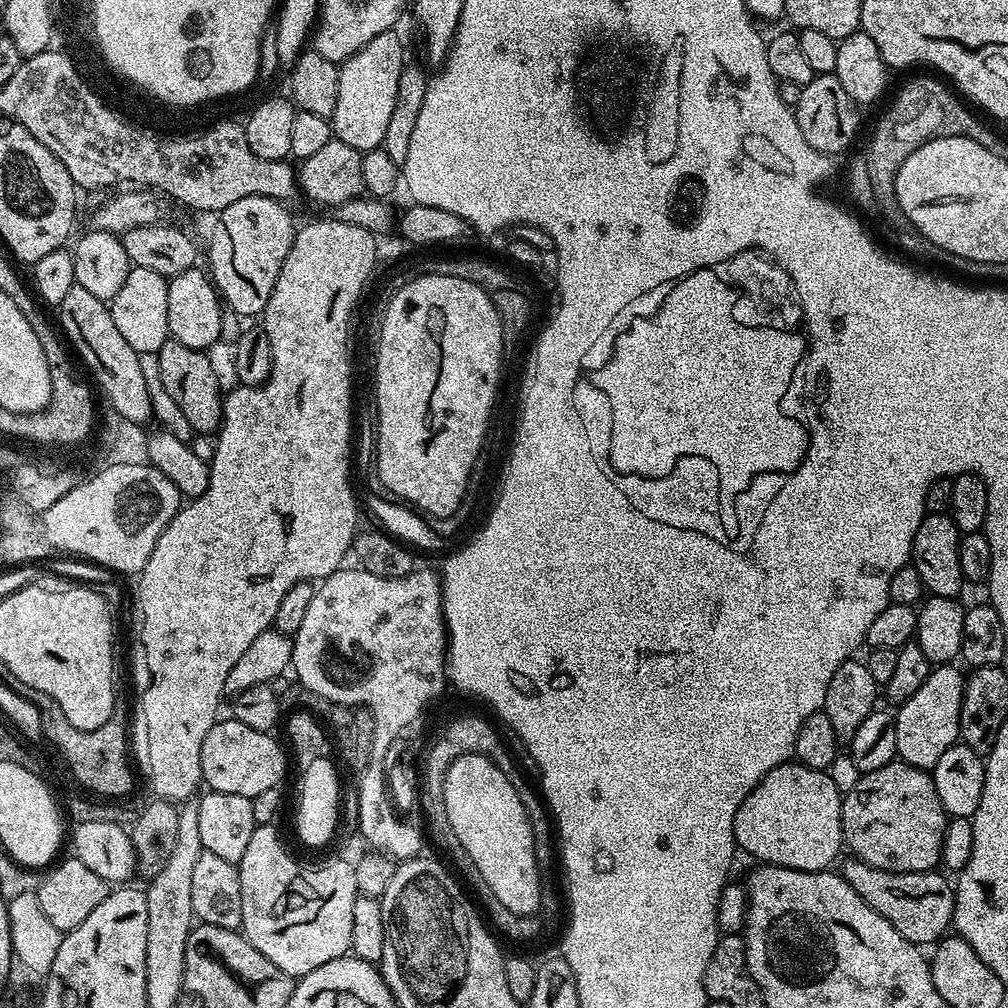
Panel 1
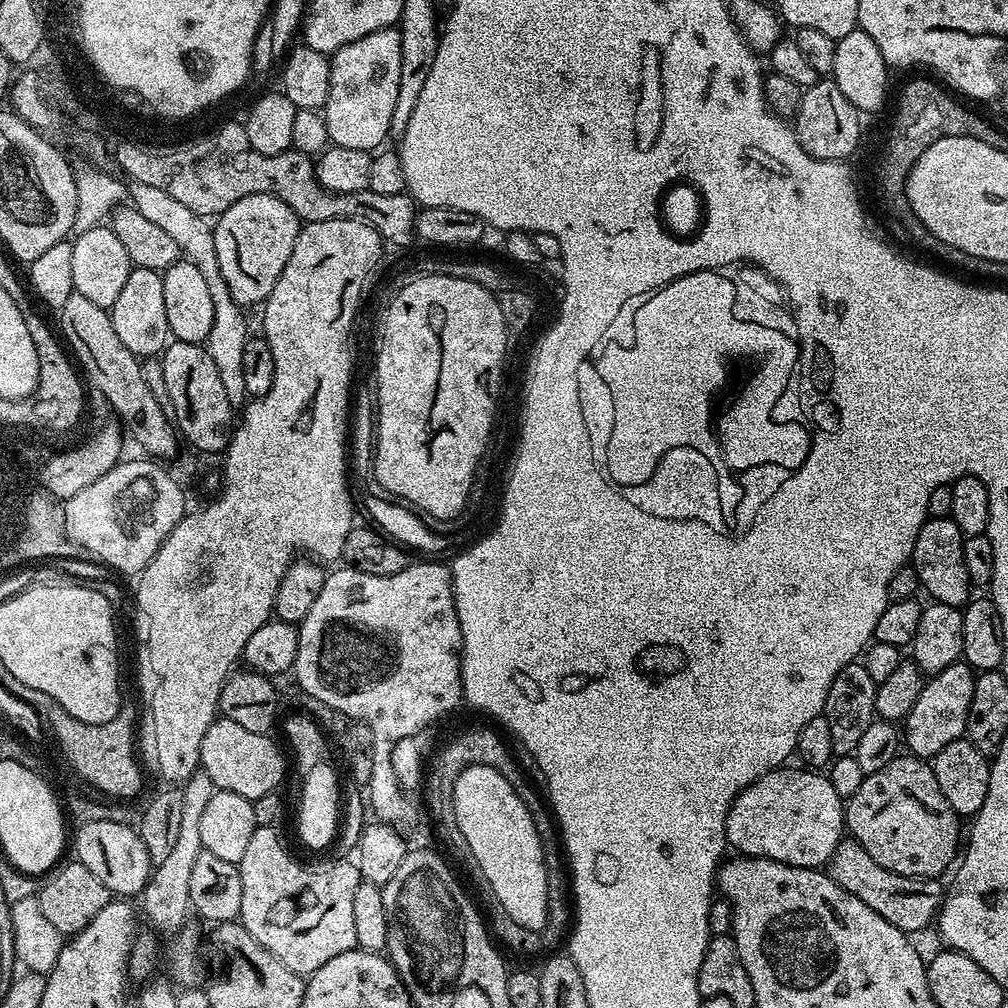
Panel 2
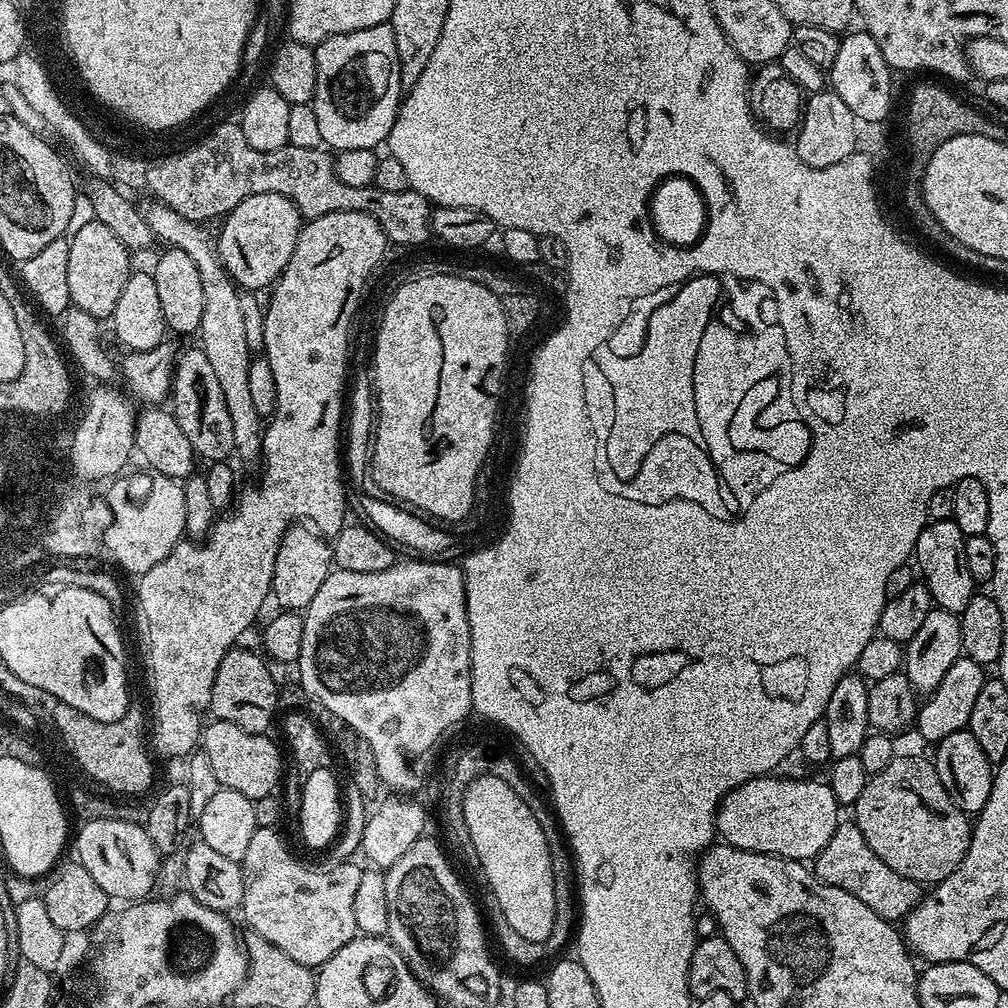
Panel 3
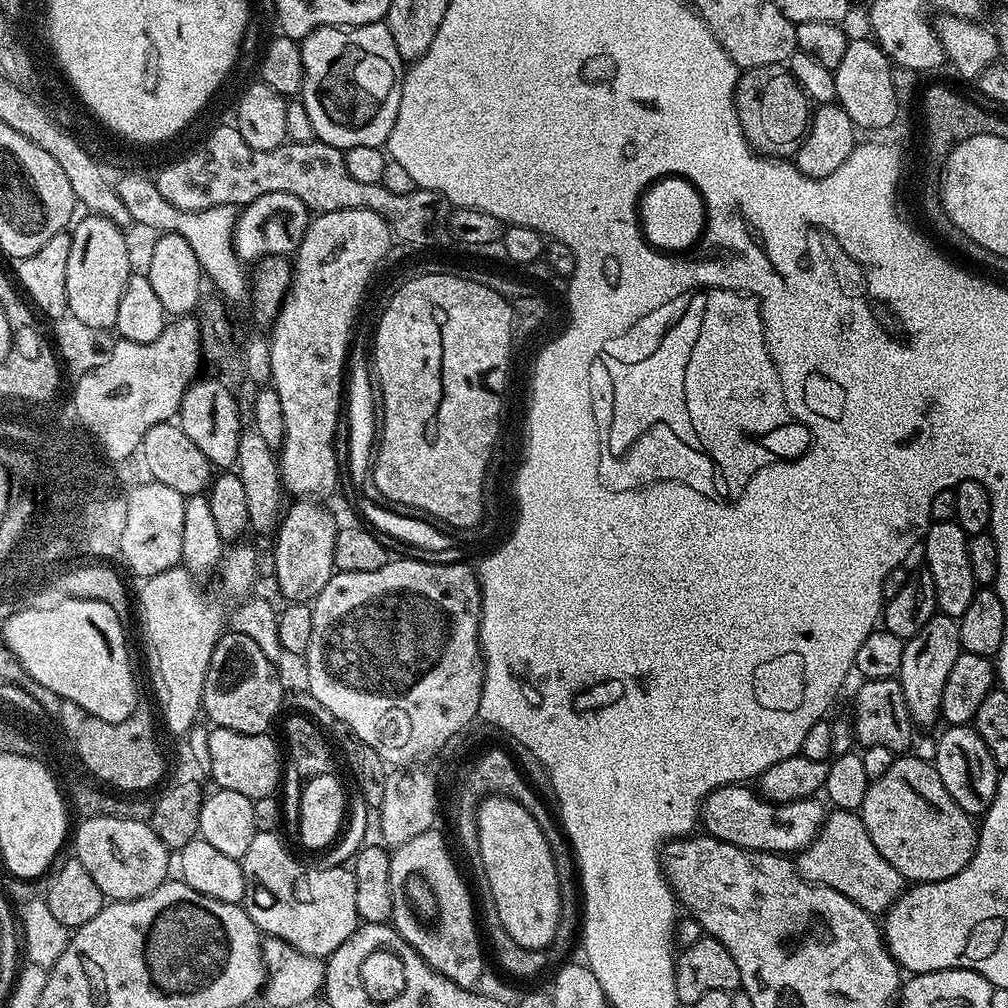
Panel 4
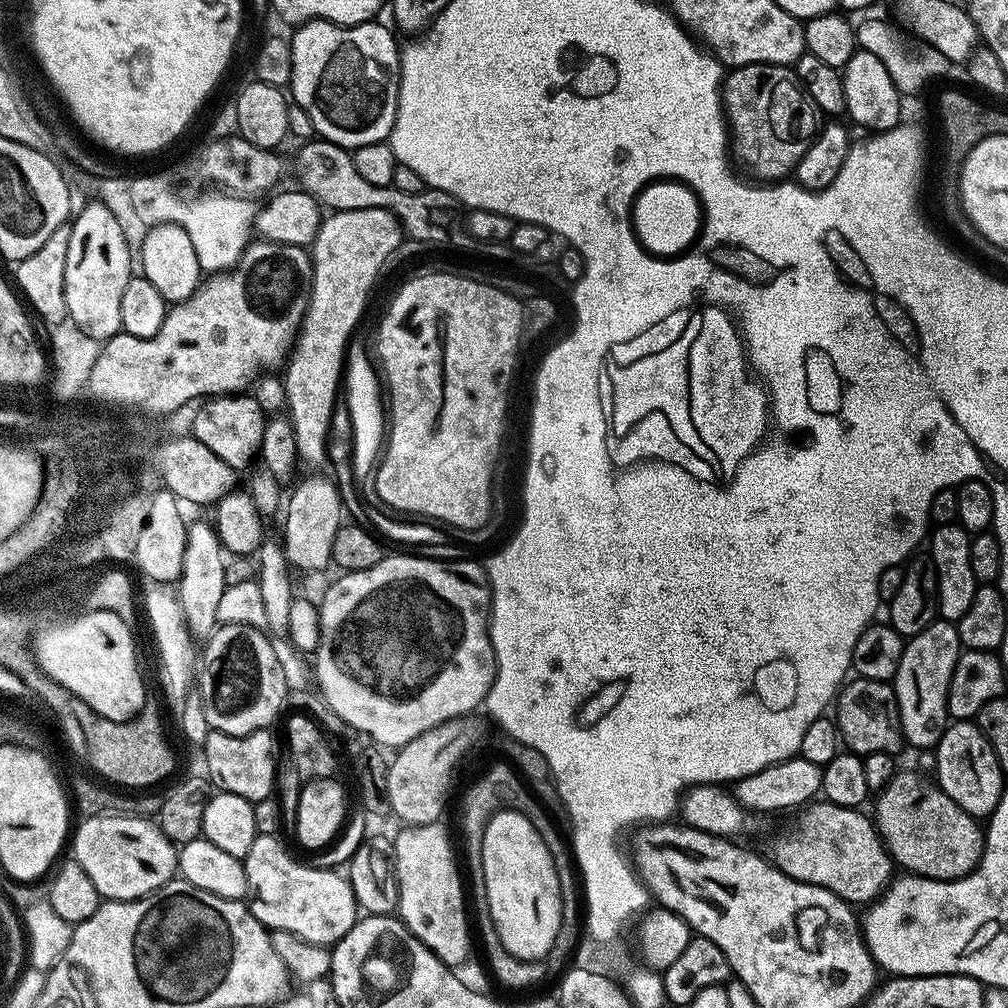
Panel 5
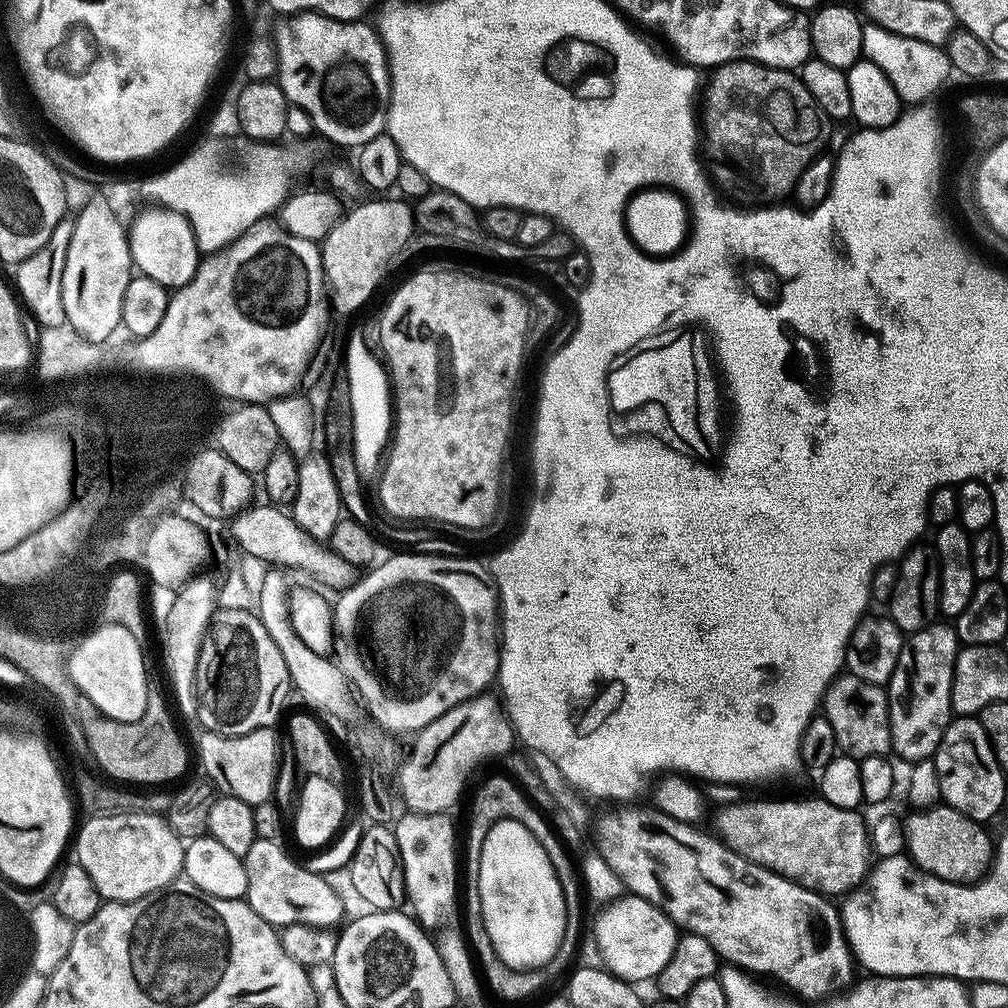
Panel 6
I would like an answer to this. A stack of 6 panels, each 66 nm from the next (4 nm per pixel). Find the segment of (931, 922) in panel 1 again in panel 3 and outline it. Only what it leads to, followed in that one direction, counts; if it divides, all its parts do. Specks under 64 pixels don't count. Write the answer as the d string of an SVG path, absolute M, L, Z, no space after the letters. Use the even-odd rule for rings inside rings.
M854 822L837 824L830 842L826 842L824 849L816 855L814 875L822 884L846 890L846 894L854 894L854 898L870 906L874 914L893 922L903 921L911 914L922 895L921 884L890 870L890 866L886 866L886 862L882 862L882 858L878 858L870 846L866 846L866 838L862 838L862 830L858 830Z

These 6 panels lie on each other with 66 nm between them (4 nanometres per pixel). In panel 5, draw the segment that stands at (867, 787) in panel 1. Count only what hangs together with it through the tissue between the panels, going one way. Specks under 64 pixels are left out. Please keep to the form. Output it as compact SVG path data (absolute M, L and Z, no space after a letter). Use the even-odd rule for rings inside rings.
M897 771L887 786L875 797L874 823L889 856L905 873L925 876L931 880L960 880L969 876L980 865L984 853L985 829L978 825L977 817L966 814L935 783L920 784L916 788L916 776L912 772Z

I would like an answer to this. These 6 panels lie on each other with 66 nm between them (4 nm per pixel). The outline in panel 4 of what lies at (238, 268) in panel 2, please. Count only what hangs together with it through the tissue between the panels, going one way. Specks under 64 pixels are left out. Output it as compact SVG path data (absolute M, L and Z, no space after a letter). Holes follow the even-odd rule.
M262 194L262 198L254 198L254 202L243 205L238 216L234 247L236 257L241 262L259 262L266 256L288 256L300 247L302 238L308 230L310 210L302 202L302 198L294 198L294 194Z

